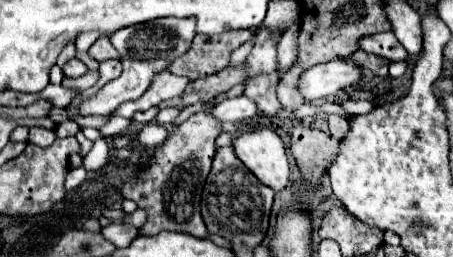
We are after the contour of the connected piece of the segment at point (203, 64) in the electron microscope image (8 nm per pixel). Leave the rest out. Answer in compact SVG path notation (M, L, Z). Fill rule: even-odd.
M228 30L222 34L198 34L190 46L190 50L176 58L168 70L178 76L188 76L192 80L214 74L222 70L230 62L232 50L236 50L240 44L244 44L250 38L250 30Z

